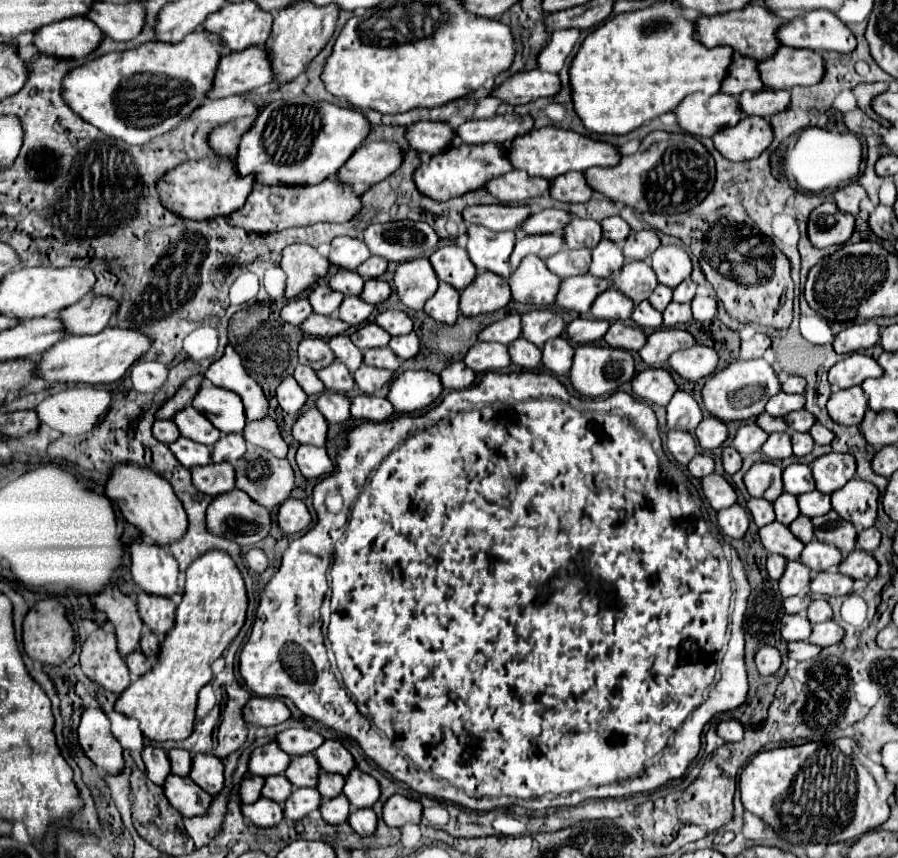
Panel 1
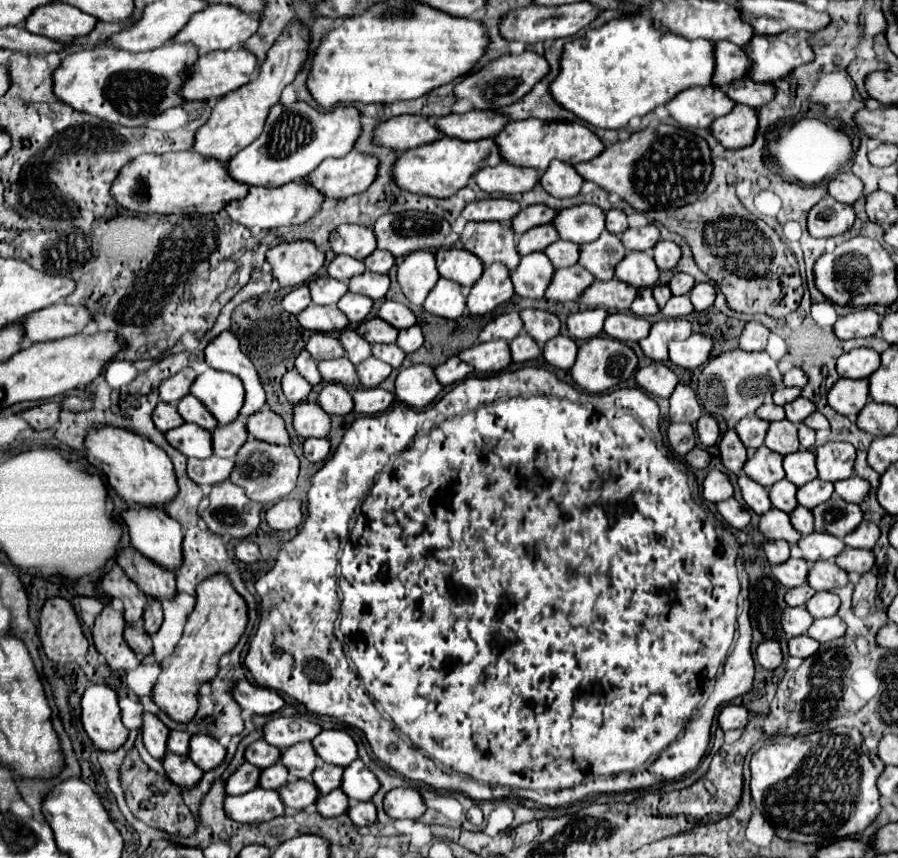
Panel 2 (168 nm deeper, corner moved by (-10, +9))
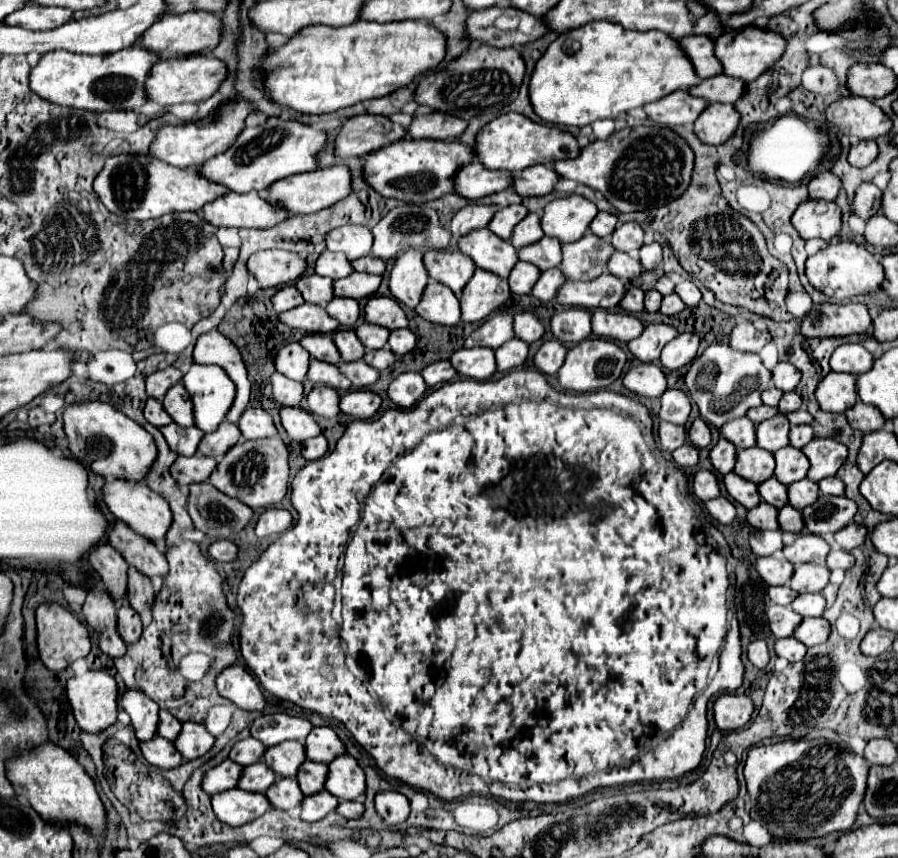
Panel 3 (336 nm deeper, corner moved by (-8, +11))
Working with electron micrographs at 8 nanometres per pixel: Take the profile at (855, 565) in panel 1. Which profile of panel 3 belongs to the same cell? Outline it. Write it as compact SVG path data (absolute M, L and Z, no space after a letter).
M832 549L826 557L826 565L828 569L850 569L854 565L854 557L848 551L842 549Z

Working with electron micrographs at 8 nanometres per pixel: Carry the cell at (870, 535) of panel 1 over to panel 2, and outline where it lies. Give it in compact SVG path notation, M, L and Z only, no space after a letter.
M862 521L860 527L856 527L856 531L852 531L852 535L844 537L844 543L846 543L846 547L872 549L876 545L878 537L880 537L880 529L870 521Z

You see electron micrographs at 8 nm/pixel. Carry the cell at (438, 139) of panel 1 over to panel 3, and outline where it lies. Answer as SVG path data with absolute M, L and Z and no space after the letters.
M354 115L340 125L334 153L346 157L366 157L374 149L386 147L406 137L406 129L380 115Z

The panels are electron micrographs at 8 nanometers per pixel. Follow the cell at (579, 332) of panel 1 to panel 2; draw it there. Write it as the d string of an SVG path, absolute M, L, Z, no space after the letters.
M586 309L586 311L578 311L578 313L570 315L566 321L570 337L592 339L592 337L600 335L606 317L608 317L608 311L604 311L604 309Z

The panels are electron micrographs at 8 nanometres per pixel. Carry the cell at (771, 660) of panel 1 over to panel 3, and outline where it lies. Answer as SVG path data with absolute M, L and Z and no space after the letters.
M752 641L750 645L748 645L748 651L746 651L746 655L748 655L748 661L756 667L756 669L764 669L766 665L768 665L768 661L770 661L770 653L768 653L768 645L766 645L766 641Z

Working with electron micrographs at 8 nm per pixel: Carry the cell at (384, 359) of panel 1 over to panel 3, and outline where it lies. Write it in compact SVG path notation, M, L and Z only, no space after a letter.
M384 347L384 349L376 349L376 351L372 351L372 349L370 349L370 351L366 351L364 361L366 361L370 367L374 367L374 369L382 371L382 369L388 369L390 365L394 365L396 355L394 355L388 347Z

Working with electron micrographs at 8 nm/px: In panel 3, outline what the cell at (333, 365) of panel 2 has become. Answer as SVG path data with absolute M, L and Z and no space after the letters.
M310 359L310 369L308 369L306 377L308 377L312 383L328 385L328 387L340 391L340 393L350 391L350 381L338 371L338 367L336 367L336 365L330 365L330 363L324 363L324 361Z

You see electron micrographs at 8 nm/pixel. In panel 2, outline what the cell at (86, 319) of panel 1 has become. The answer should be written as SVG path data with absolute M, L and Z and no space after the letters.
M60 301L56 305L50 305L46 309L28 315L22 323L26 329L26 339L30 343L40 343L78 335L90 321L92 315L88 315L84 307Z

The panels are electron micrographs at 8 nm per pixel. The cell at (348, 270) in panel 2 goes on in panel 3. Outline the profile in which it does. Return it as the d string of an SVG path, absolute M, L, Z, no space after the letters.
M324 251L320 257L318 257L318 261L316 261L316 273L318 275L322 275L322 277L330 277L330 279L342 279L342 277L346 277L344 273L352 273L354 269L352 269L352 265L350 265L350 261L346 259L346 255L344 253L332 253L332 251Z

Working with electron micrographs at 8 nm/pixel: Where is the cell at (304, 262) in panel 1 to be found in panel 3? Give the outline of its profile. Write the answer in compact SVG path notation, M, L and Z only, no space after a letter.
M258 251L248 259L248 271L256 277L260 289L292 283L304 273L304 269L306 261L290 251Z

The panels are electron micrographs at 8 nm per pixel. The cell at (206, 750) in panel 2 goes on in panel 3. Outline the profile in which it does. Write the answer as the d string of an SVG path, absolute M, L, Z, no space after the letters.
M186 721L186 723L182 723L182 731L174 739L174 745L180 751L180 755L184 757L184 761L192 761L212 749L214 737L206 731L204 725Z

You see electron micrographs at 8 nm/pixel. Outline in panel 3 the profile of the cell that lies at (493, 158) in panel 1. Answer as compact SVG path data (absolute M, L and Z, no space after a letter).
M402 139L394 141L374 153L364 157L362 177L364 181L382 197L398 199L406 203L426 203L438 199L454 189L454 175L460 167L468 165L474 157L474 151L468 145L458 141L444 143L444 141L430 141L430 139Z

